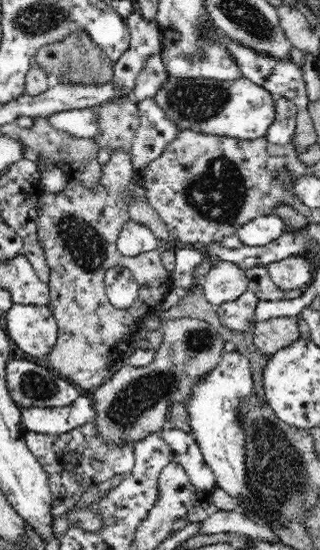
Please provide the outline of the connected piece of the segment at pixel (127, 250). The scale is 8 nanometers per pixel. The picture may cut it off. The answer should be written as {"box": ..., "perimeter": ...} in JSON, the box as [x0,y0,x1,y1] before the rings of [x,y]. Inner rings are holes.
{"box":[118,219,162,256],"perimeter":[[[129,219],[119,233],[118,248],[126,256],[140,255],[162,247],[161,241],[146,225]]]}

